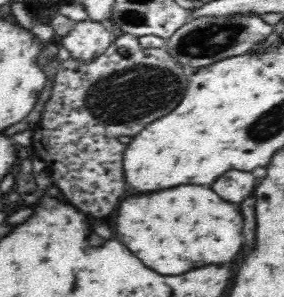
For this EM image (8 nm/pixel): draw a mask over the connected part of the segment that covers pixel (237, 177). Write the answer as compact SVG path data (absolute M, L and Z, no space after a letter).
M227 171L227 175L219 177L211 189L215 193L219 193L225 201L231 203L243 203L245 199L249 199L255 191L257 179L253 177L253 173L247 171Z

